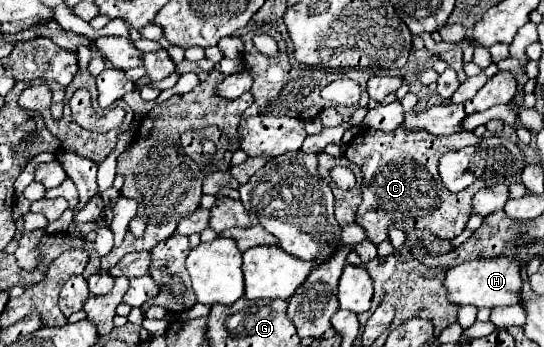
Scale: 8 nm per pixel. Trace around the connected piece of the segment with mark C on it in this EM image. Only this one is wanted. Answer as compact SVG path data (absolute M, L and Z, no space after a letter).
M363 129L357 137L357 145L353 147L353 139L347 143L347 159L357 163L363 171L363 201L357 209L357 223L367 231L369 241L373 241L375 245L389 241L389 225L395 225L397 229L401 229L403 233L411 233L415 229L419 231L431 231L435 237L439 239L453 239L455 235L459 235L465 227L467 219L469 219L469 211L471 211L471 197L487 187L491 181L477 181L471 187L463 189L461 193L451 193L443 183L441 177L437 173L437 163L441 159L441 155L445 151L451 149L463 149L467 145L475 145L477 137L473 133L457 133L457 135L429 135L427 131L403 131L403 129L395 129L391 133L385 131L377 131L377 129Z

